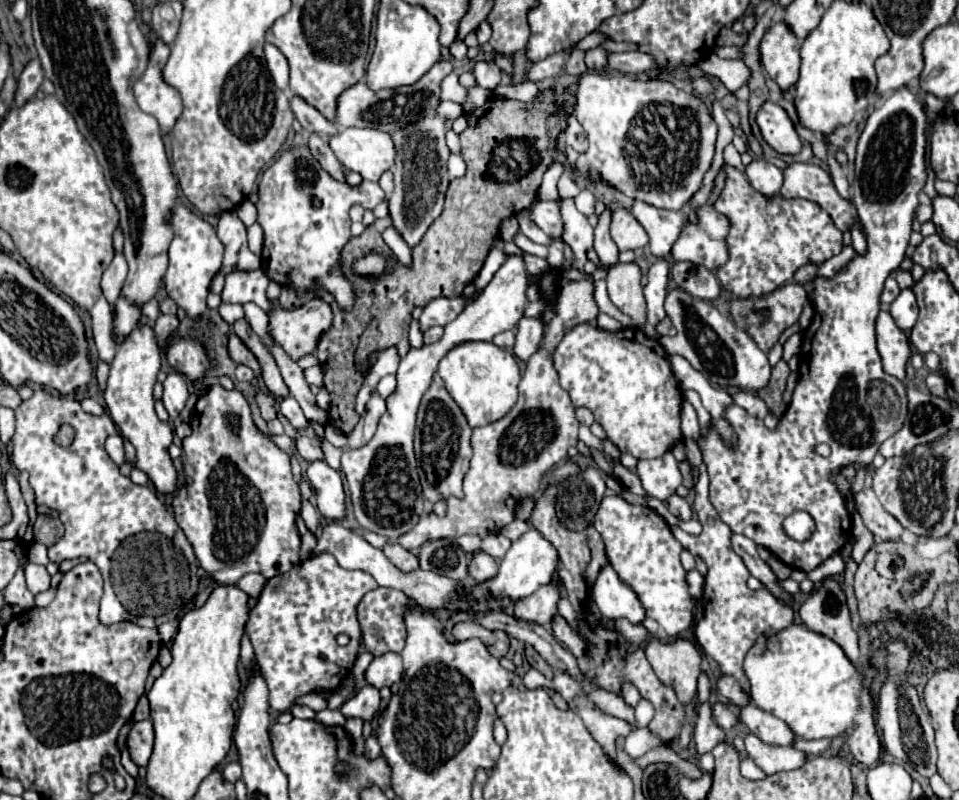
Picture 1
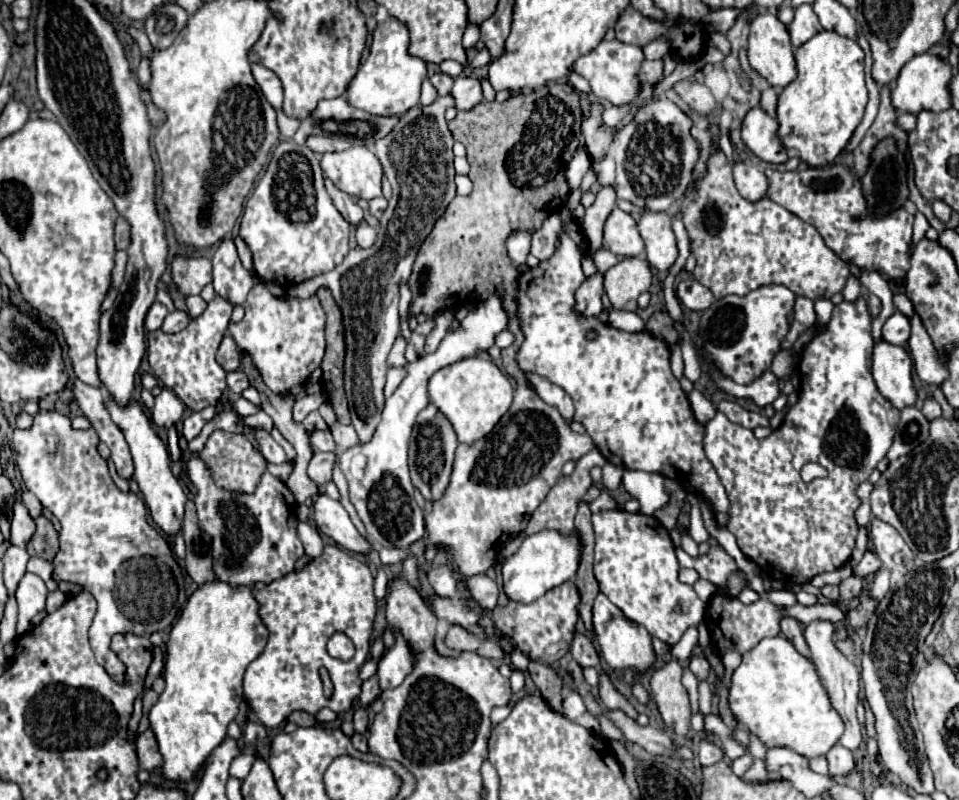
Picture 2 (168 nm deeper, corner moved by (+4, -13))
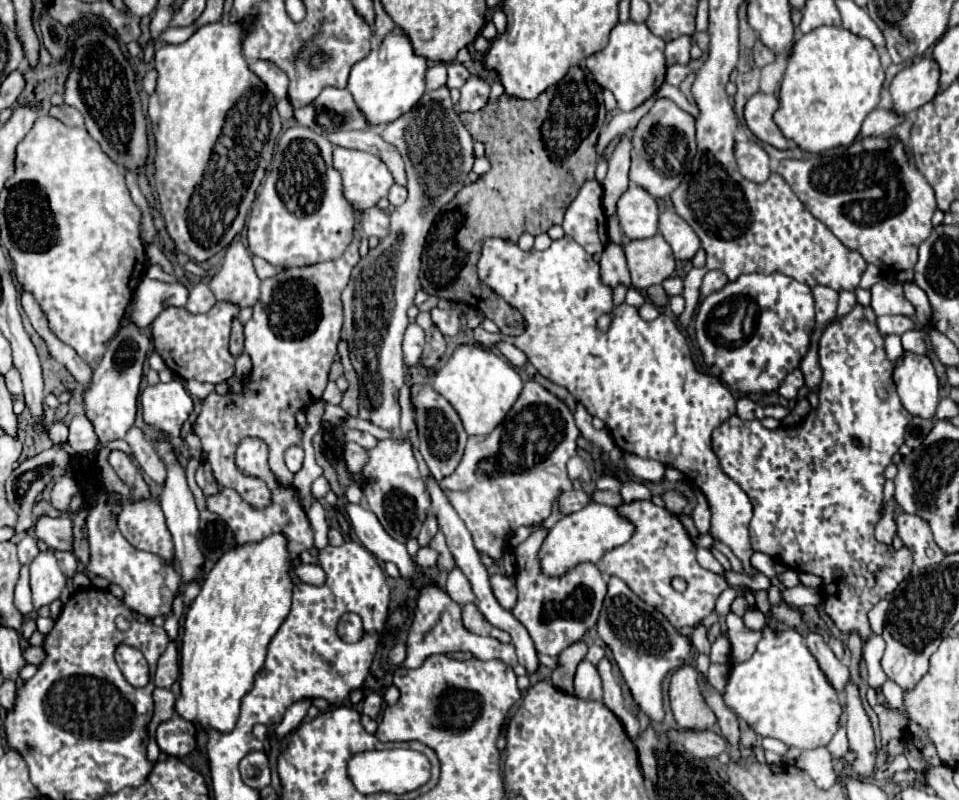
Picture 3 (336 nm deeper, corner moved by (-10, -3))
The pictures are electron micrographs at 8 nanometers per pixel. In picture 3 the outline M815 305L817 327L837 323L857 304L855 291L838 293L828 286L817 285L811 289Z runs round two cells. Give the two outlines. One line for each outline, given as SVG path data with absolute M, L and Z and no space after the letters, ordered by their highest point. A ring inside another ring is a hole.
M817 285L811 289L815 305L815 321L817 327L831 325L836 316L839 293L828 286Z
M843 291L839 293L838 306L833 323L837 323L841 317L846 316L854 308L855 304L857 304L855 291Z

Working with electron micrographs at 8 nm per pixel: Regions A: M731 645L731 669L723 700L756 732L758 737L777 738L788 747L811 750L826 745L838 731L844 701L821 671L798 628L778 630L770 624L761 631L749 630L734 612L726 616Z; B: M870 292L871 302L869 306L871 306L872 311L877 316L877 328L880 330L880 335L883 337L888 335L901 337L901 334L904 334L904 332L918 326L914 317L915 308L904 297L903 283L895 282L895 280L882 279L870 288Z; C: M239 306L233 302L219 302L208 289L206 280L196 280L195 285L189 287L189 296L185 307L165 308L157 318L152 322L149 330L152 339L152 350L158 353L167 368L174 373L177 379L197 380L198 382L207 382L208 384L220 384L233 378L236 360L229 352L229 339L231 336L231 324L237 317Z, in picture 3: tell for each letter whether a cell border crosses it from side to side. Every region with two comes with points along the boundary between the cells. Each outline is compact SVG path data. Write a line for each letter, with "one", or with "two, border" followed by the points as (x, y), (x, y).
A: two, border (761, 631), (762, 635), (755, 645), (753, 653), (747, 659), (731, 665)
B: two, border (913, 316), (884, 314), (877, 317)
C: two, border (217, 301), (203, 313), (192, 314), (184, 308)

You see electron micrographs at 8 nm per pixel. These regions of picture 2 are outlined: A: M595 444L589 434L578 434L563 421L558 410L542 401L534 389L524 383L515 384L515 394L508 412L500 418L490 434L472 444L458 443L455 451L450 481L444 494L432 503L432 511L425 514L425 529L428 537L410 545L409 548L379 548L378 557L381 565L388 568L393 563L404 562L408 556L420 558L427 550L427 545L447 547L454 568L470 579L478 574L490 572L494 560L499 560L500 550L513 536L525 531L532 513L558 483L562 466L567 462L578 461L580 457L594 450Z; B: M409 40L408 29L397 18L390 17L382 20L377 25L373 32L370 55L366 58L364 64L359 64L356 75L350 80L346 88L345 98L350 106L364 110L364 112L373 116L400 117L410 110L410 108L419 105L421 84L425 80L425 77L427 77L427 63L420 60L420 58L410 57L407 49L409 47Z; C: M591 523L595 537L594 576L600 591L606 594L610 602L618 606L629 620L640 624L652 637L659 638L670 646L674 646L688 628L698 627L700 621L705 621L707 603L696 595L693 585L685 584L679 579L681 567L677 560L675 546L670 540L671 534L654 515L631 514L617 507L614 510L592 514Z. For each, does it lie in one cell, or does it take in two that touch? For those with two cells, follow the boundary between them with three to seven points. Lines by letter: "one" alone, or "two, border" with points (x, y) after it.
A: one
B: one
C: one

